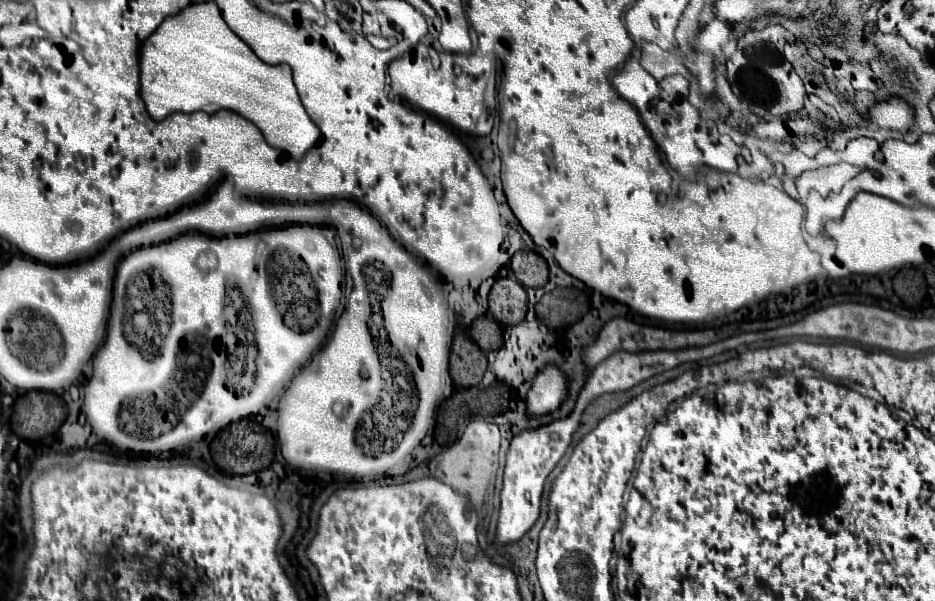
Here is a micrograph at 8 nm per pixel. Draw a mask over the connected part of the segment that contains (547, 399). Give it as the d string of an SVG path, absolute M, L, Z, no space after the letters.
M547 364L537 372L527 392L527 416L537 418L551 414L567 400L567 396L567 376L555 364Z

